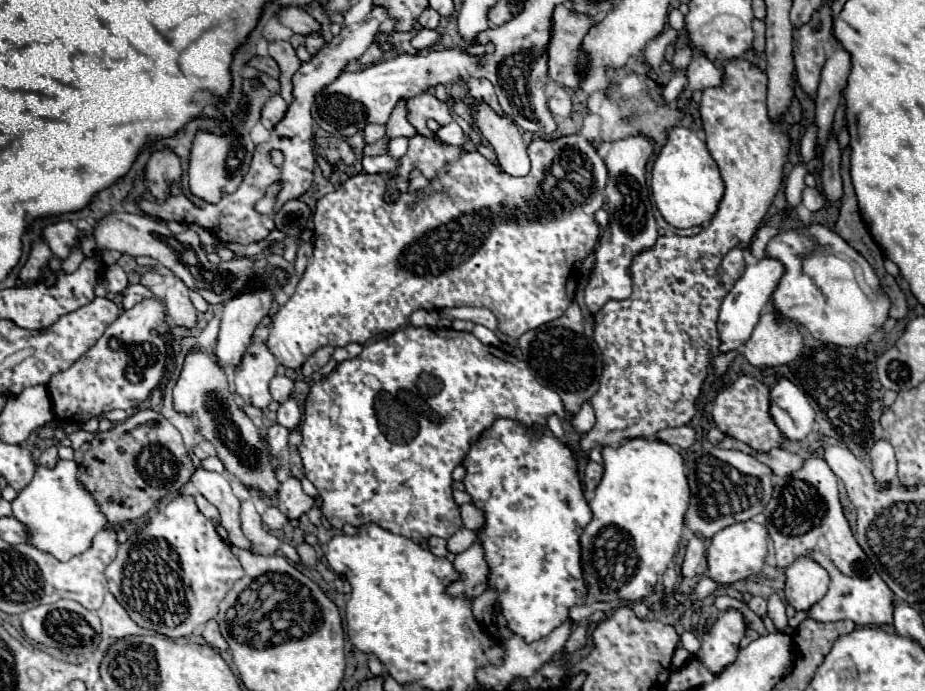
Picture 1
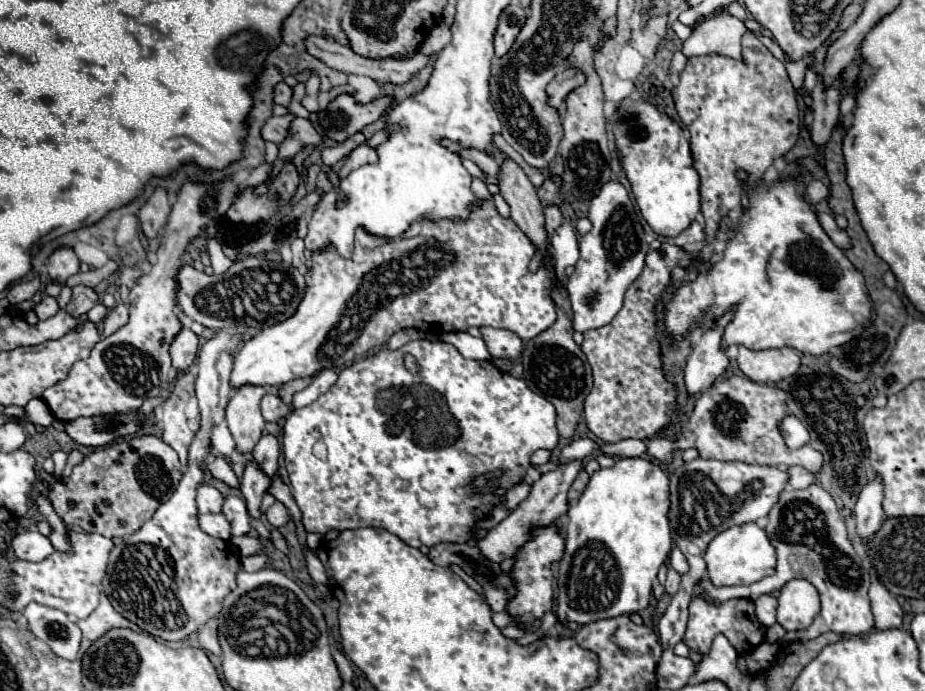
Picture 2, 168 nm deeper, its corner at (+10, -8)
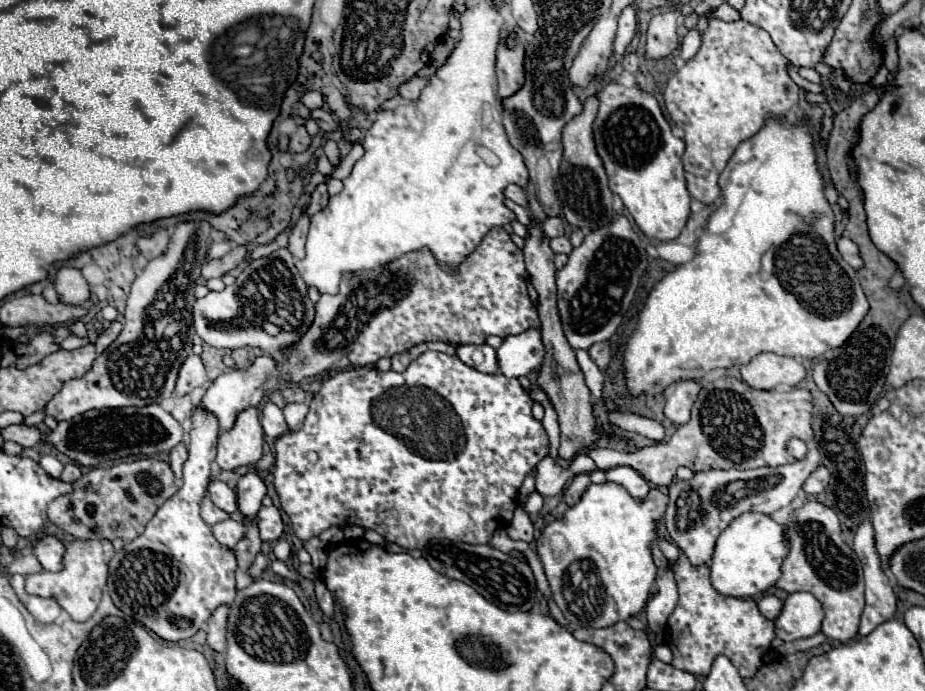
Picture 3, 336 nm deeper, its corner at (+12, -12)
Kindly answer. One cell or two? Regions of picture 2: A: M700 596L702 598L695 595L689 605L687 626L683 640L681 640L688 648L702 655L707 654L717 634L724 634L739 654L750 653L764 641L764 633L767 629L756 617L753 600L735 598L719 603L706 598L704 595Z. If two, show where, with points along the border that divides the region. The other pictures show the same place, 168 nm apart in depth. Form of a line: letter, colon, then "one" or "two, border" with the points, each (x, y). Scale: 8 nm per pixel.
A: one

